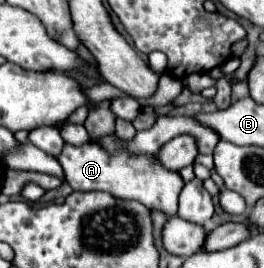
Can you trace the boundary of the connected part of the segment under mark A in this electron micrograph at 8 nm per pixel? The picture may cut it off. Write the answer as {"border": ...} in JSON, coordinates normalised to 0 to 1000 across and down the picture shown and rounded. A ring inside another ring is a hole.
{"border":[[[322,534],[307,549],[246,541],[216,601],[231,608],[246,638],[246,675],[269,690],[277,713],[405,713],[436,743],[527,750],[572,787],[610,787],[633,810],[670,802],[670,735],[701,675],[678,646],[602,623],[587,578],[405,578],[383,541]]]}

